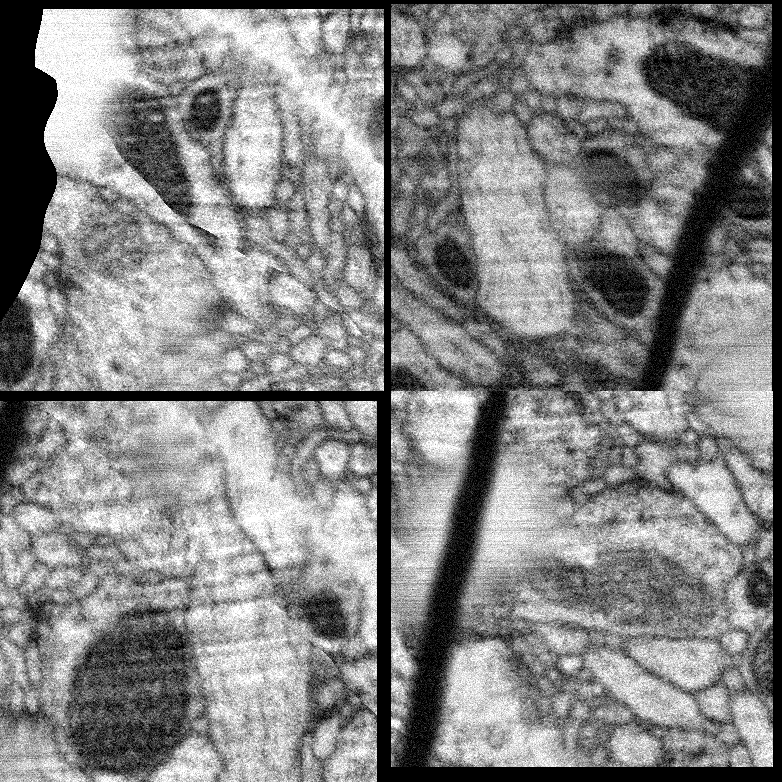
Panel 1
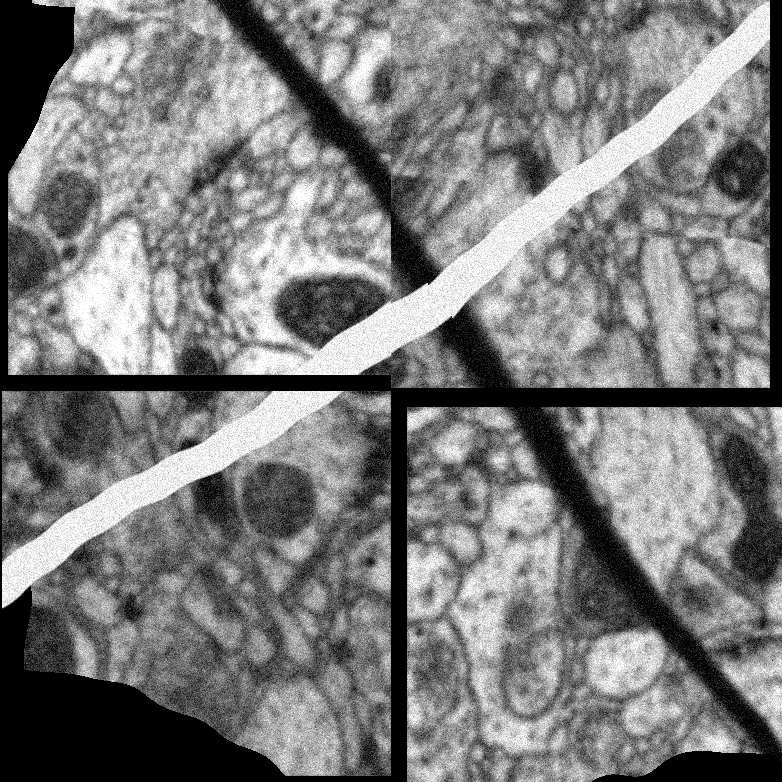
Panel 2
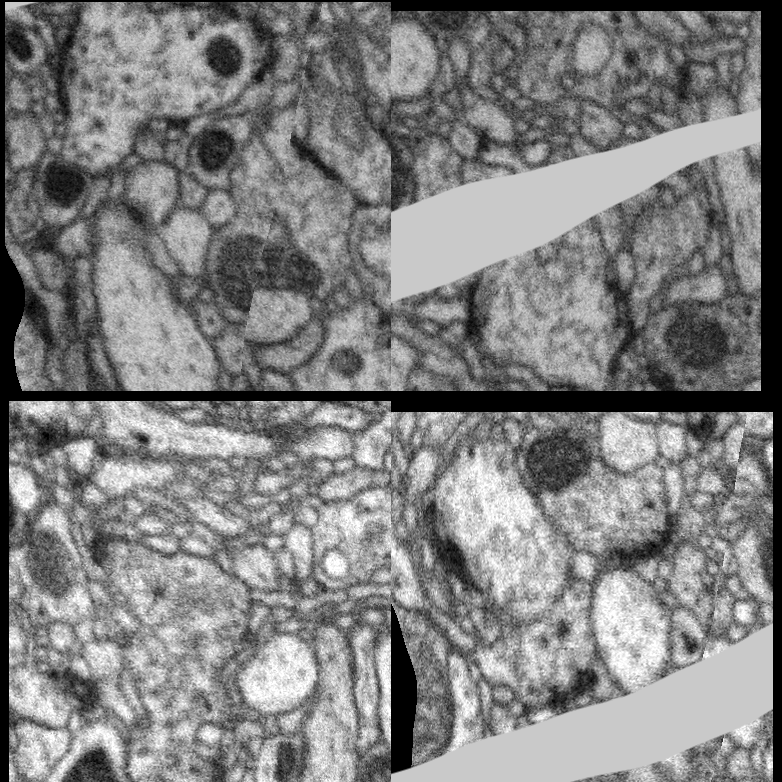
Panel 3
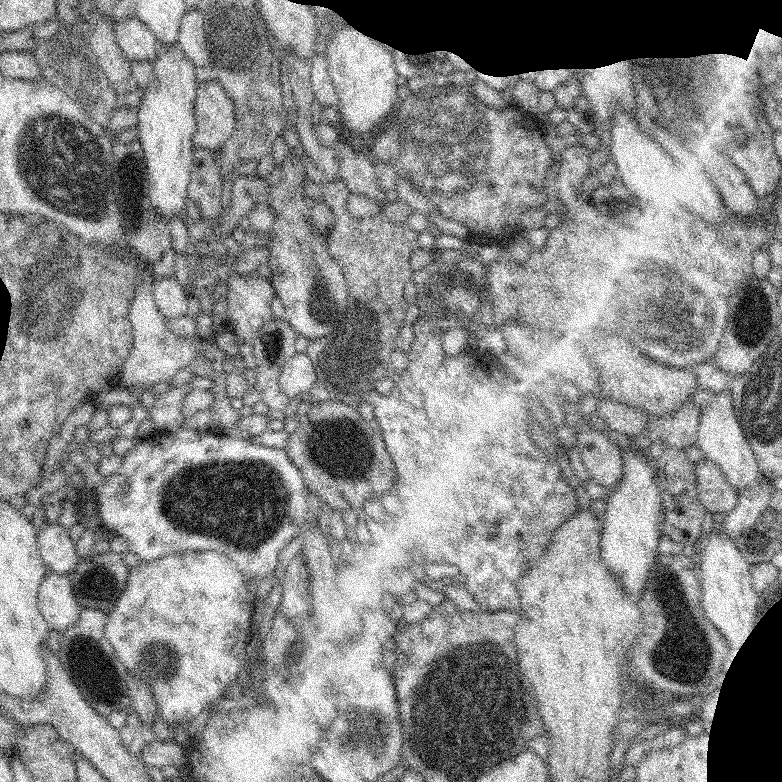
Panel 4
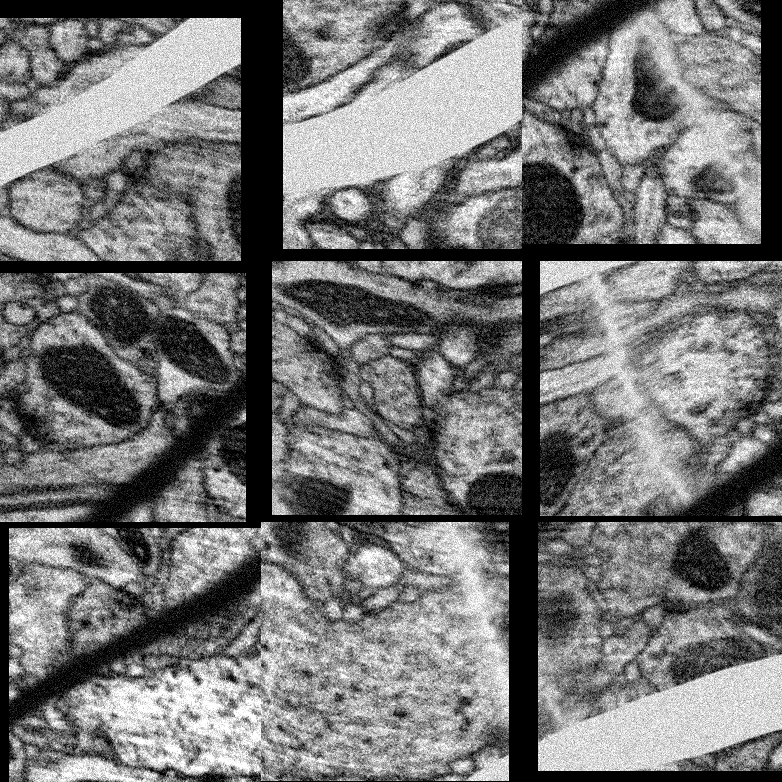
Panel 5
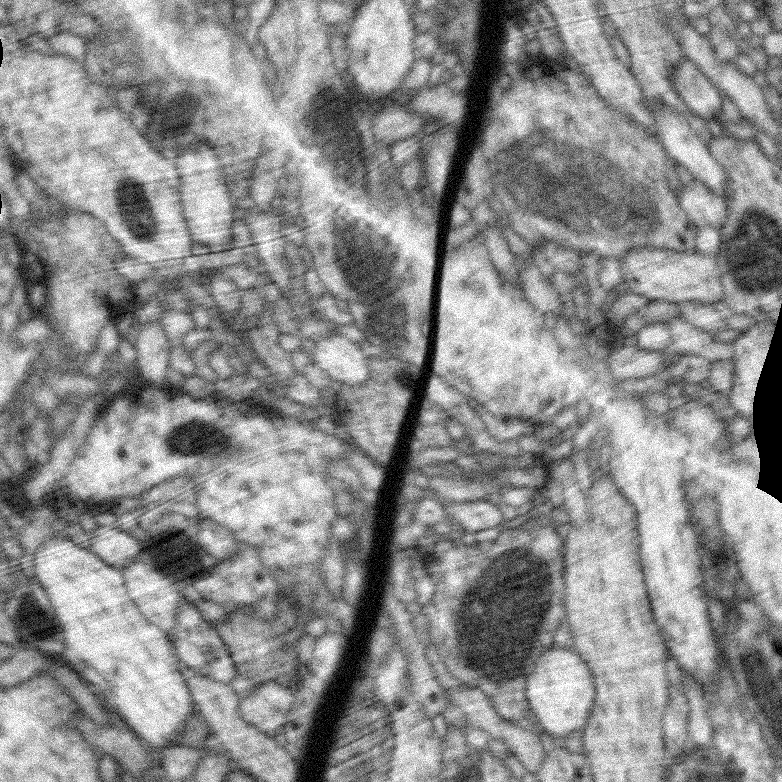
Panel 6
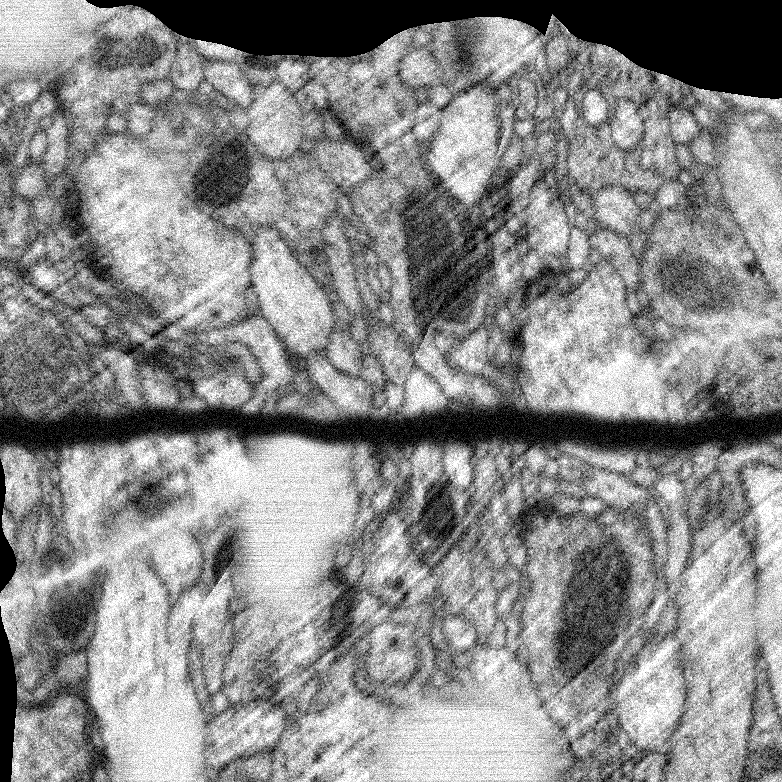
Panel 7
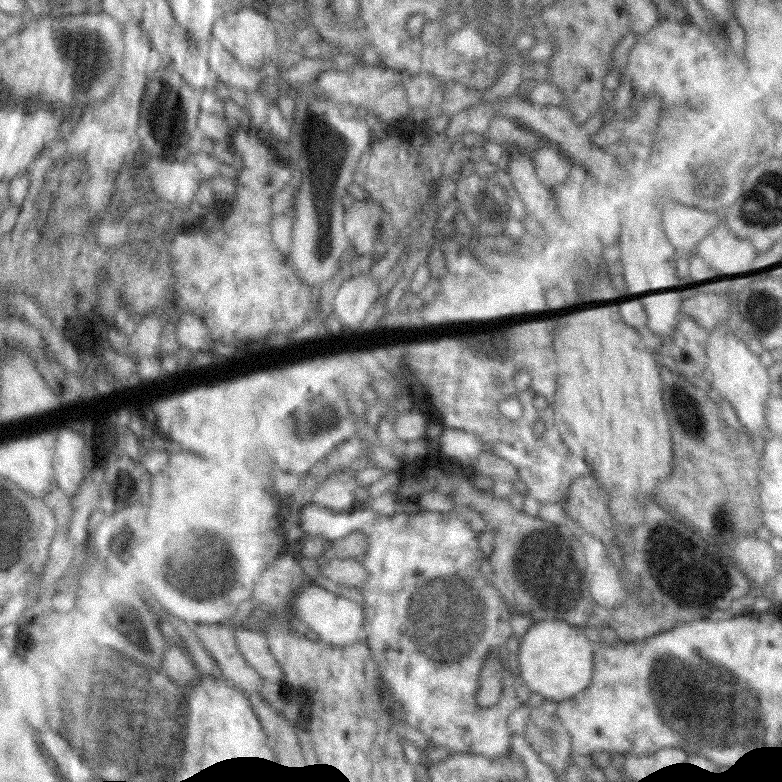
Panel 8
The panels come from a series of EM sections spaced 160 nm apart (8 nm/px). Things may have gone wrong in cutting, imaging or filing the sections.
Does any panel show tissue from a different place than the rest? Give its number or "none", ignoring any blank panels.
5

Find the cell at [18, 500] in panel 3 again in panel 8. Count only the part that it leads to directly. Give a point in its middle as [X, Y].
[335, 493]

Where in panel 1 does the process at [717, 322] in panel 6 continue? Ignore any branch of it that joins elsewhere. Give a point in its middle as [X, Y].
[714, 701]

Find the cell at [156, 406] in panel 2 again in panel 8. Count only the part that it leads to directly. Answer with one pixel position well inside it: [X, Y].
[67, 457]

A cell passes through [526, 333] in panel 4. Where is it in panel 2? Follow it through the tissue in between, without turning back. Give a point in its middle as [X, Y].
[564, 93]

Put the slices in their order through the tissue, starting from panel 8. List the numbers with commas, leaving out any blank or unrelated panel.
8, 2, 4, 1, 6, 7, 3

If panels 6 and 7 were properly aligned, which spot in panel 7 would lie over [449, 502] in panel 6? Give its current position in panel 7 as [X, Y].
[546, 460]

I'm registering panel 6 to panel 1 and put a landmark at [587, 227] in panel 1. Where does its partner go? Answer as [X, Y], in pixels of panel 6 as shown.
[161, 602]

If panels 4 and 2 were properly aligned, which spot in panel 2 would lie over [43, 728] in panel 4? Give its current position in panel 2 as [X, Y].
[169, 580]

